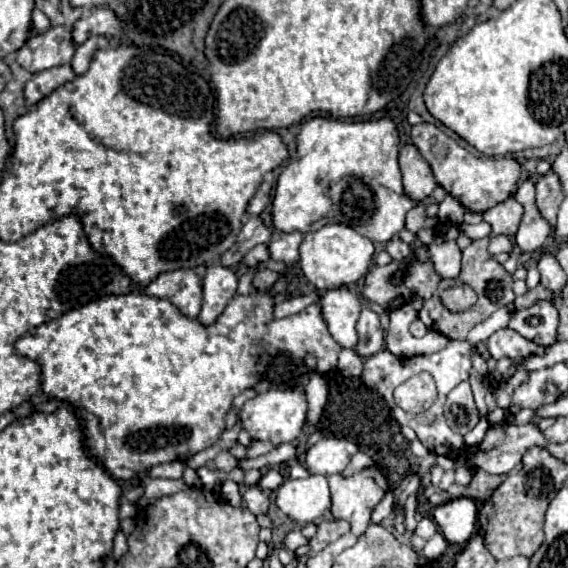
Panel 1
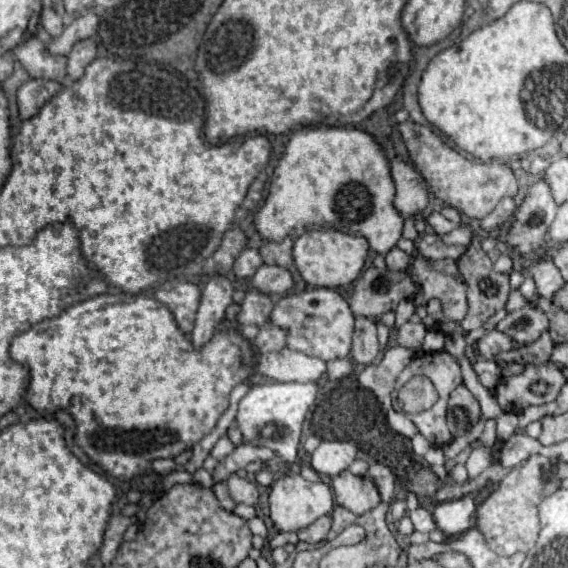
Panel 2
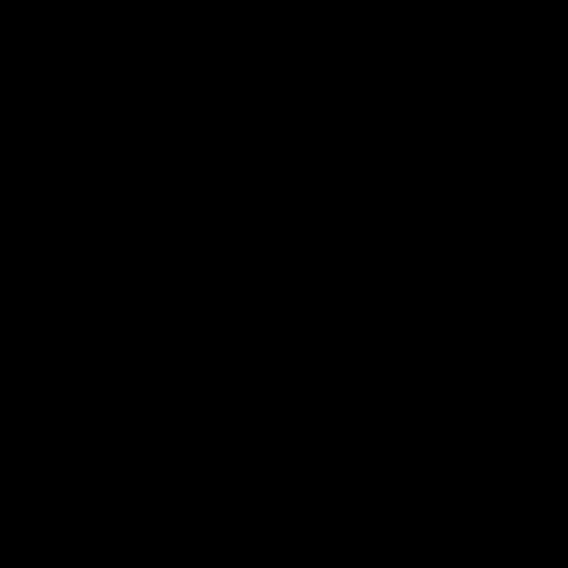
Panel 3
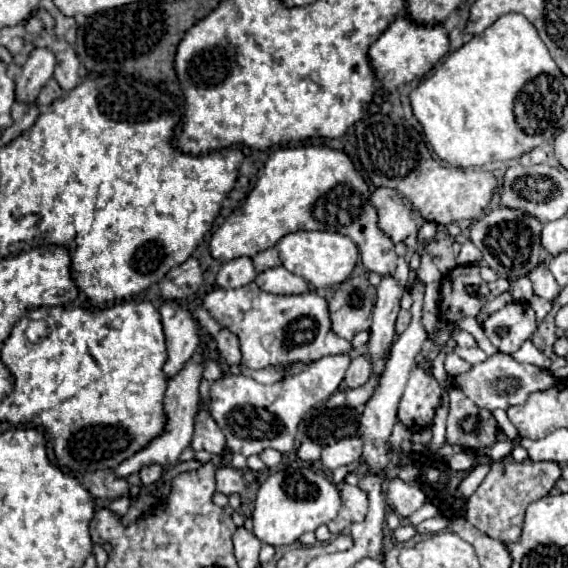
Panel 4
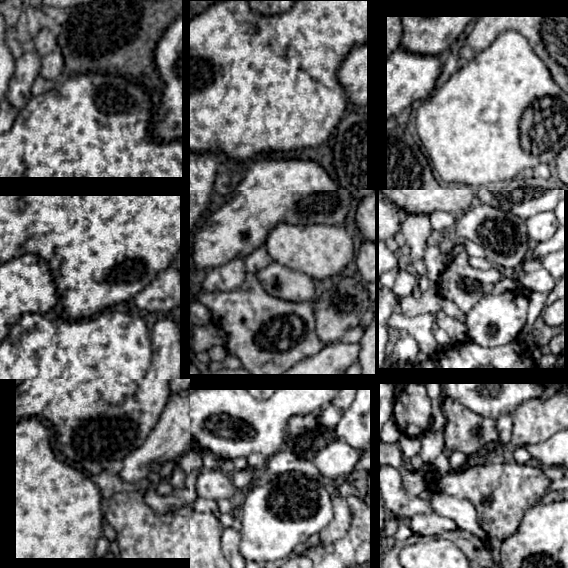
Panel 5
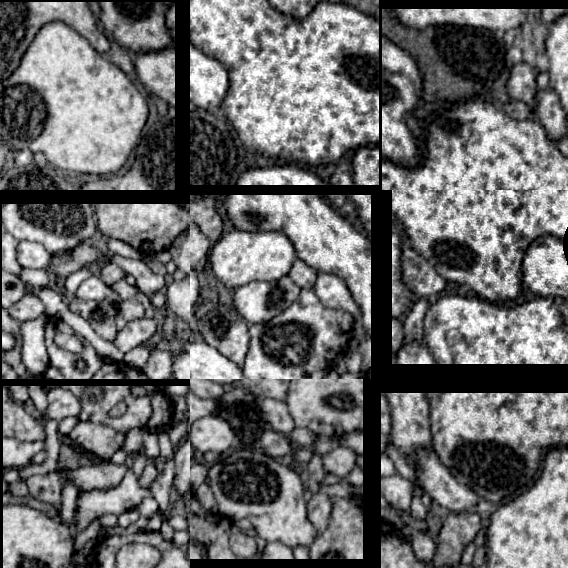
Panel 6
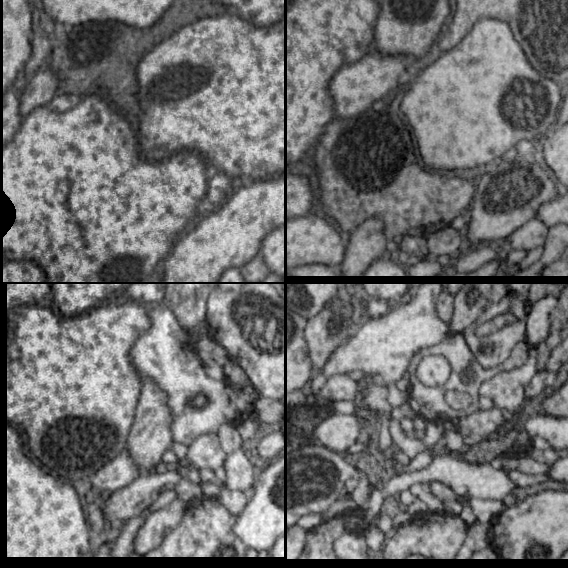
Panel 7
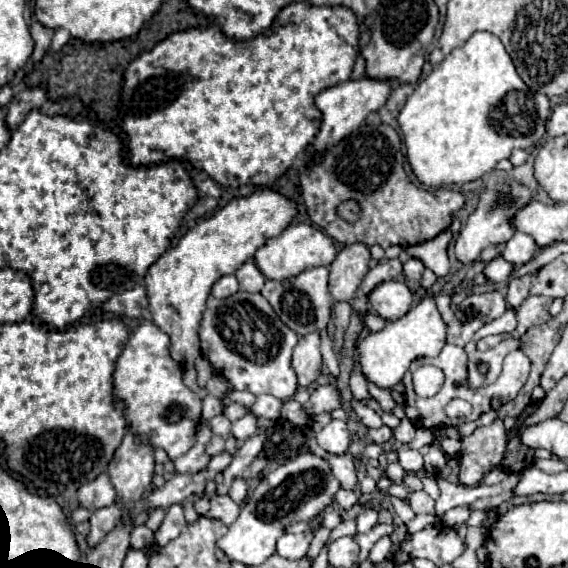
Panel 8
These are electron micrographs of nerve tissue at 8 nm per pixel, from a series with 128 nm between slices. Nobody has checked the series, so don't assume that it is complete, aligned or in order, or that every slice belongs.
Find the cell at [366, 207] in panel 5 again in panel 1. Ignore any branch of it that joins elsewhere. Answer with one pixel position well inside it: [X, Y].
[417, 179]

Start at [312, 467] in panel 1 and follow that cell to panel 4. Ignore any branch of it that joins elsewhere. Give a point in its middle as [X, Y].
[334, 457]

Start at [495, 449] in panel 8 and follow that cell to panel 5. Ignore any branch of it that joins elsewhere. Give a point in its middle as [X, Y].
[467, 432]

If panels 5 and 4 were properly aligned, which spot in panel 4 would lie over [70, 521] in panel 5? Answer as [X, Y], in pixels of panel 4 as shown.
[55, 531]

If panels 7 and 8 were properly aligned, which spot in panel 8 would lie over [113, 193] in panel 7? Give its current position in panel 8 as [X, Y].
[111, 196]

